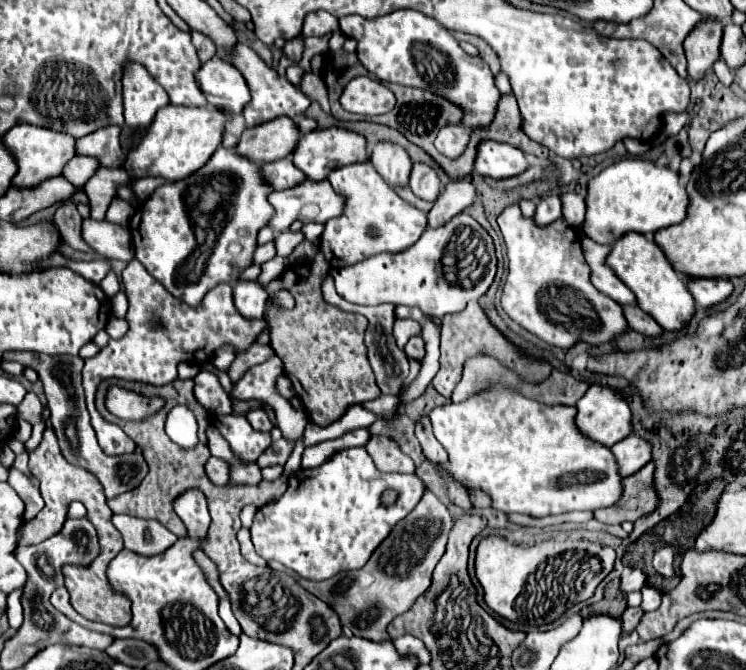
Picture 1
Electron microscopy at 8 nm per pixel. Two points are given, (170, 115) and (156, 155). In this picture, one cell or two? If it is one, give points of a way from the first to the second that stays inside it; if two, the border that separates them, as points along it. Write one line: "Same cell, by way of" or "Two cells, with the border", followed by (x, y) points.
Same cell, by way of (154, 153)

